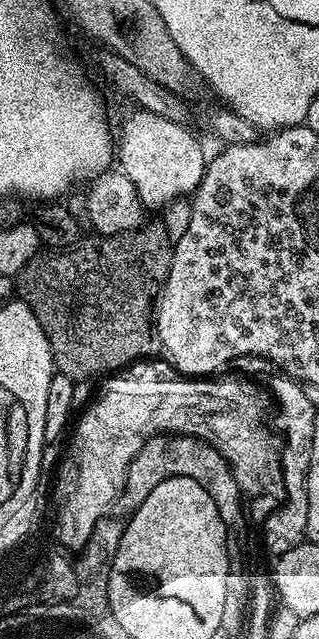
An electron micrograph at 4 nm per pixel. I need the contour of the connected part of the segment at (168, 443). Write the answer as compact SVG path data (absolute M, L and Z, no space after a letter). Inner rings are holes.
M161 434L152 436L142 446L138 454L126 470L125 484L122 486L119 496L116 497L115 507L121 508L124 514L136 511L142 502L146 502L150 490L158 486L166 478L194 478L210 498L214 498L214 506L218 506L218 514L222 514L224 525L228 531L236 531L239 534L244 530L244 503L238 482L222 454L214 446L210 446L197 436Z

